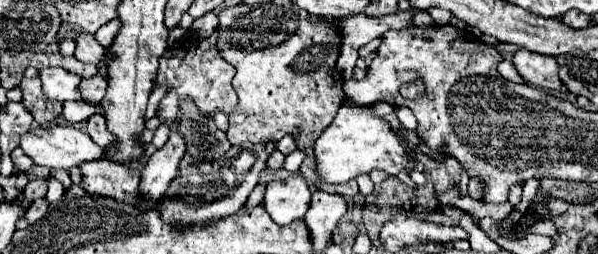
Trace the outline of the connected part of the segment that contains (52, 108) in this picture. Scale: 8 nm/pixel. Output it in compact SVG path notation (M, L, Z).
M39 77L37 79L23 79L19 89L23 91L23 105L25 105L27 111L33 115L33 119L39 125L51 123L51 121L55 121L61 115L63 103L43 97L43 89L41 89Z

